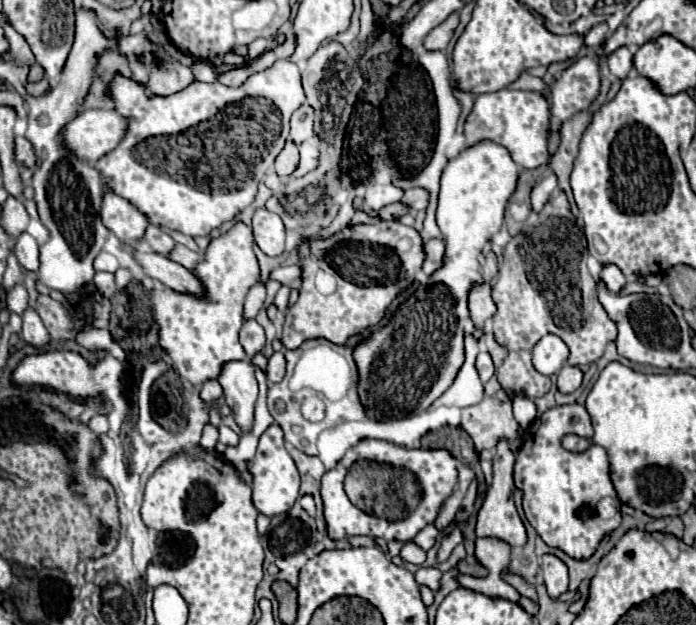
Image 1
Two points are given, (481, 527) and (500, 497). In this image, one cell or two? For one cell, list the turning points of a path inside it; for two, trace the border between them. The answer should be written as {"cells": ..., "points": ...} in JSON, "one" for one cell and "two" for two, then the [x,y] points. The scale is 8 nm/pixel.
{"cells":"one","points":[[493,515]]}

